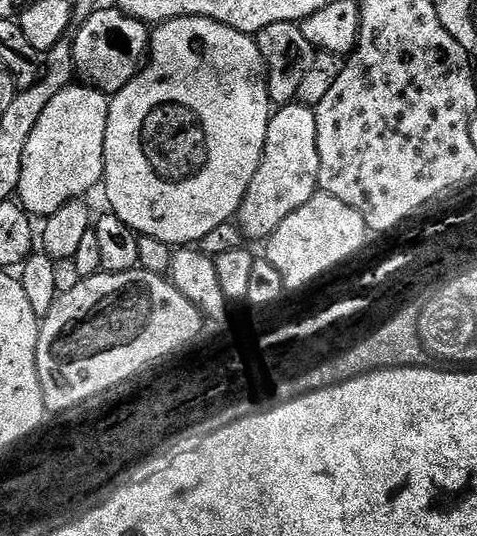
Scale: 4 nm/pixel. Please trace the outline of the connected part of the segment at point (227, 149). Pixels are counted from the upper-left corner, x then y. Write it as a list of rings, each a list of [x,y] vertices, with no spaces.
[[[175,17],[164,21],[149,37],[149,60],[135,74],[127,86],[110,98],[107,107],[105,147],[103,148],[102,188],[107,188],[110,212],[116,213],[139,237],[152,237],[172,247],[191,247],[202,243],[213,227],[228,224],[238,214],[245,191],[261,163],[265,151],[265,135],[271,122],[273,106],[267,94],[267,83],[261,72],[263,60],[254,36],[242,33],[225,23],[217,23],[208,17]]]

